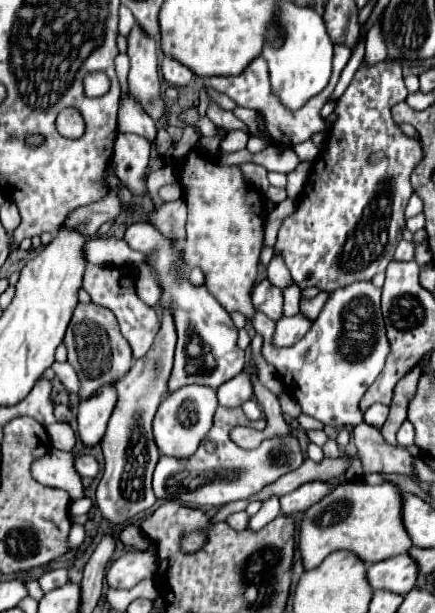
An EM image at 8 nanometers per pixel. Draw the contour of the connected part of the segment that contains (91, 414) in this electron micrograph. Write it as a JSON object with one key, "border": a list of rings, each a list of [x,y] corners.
{"border":[[[110,384],[102,386],[92,398],[78,404],[76,434],[86,448],[100,444],[114,406],[116,406],[116,388]]]}

